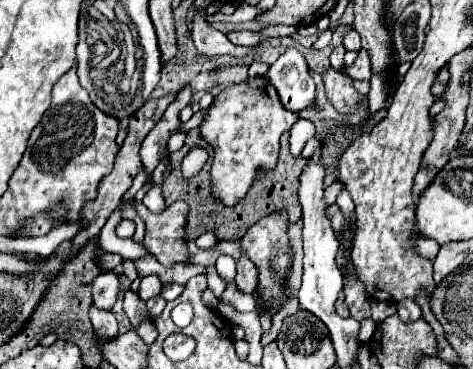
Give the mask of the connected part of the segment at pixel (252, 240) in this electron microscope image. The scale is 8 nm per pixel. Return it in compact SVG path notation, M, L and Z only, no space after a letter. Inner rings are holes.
M271 212L269 216L255 222L241 240L243 250L247 252L247 256L257 266L257 272L259 272L259 278L257 278L259 282L255 288L257 308L271 310L273 314L279 312L291 296L291 290L287 288L287 278L289 278L287 272L293 266L293 250L291 250L291 240L287 236L287 228L289 228L287 212Z

